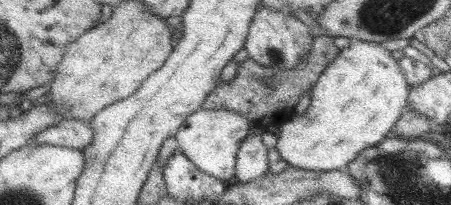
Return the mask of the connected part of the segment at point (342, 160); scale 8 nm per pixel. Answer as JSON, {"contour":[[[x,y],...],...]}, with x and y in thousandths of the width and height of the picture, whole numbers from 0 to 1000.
{"contour":[[[778,195],[769,229],[752,239],[752,259],[721,317],[721,341],[707,356],[685,449],[687,512],[681,532],[645,566],[639,590],[612,605],[610,722],[641,815],[694,839],[752,834],[809,722],[865,663],[871,610],[900,522],[907,429],[863,249],[840,210]]]}

